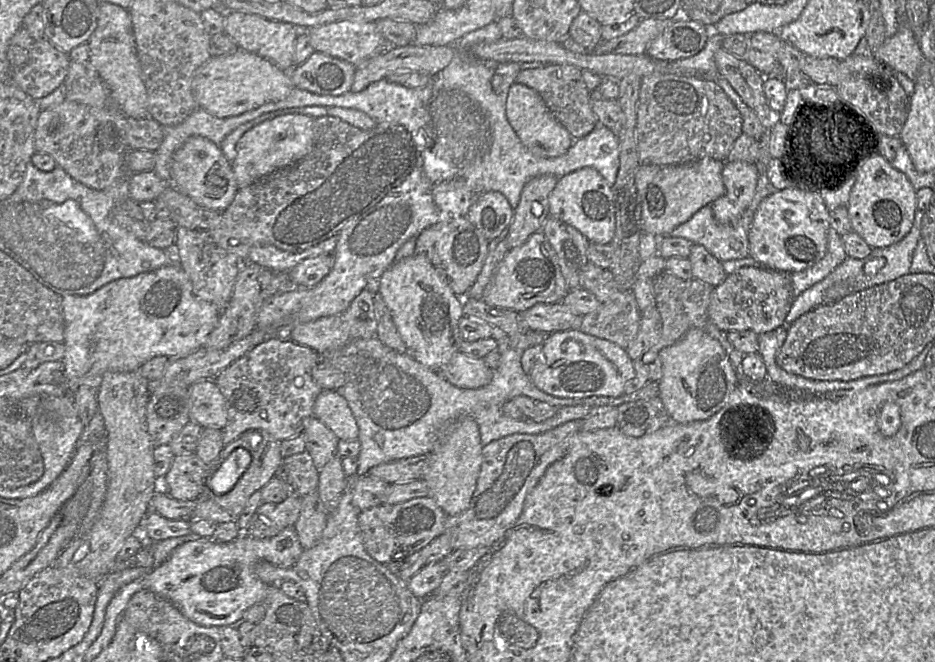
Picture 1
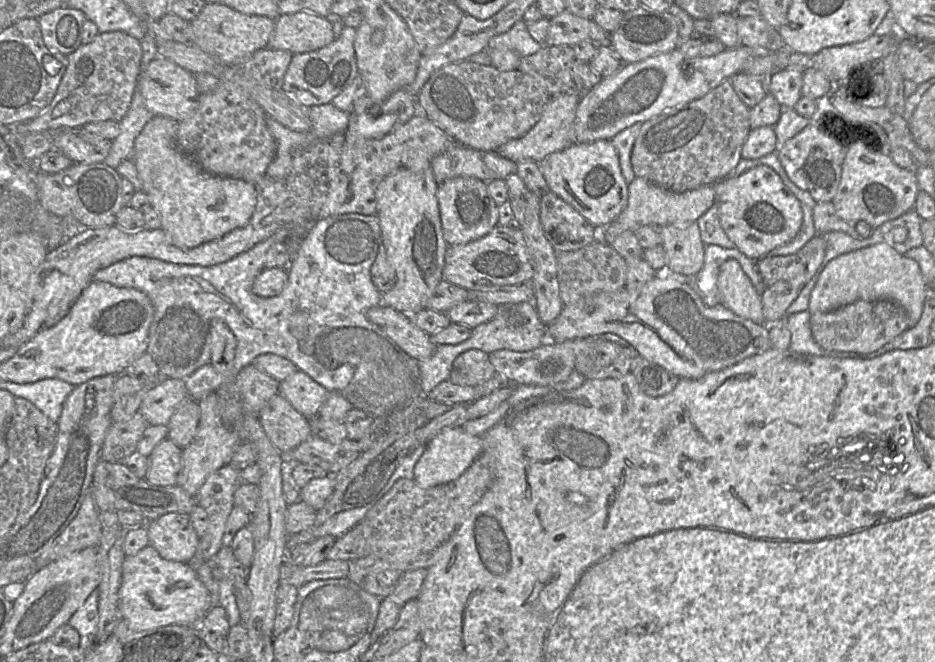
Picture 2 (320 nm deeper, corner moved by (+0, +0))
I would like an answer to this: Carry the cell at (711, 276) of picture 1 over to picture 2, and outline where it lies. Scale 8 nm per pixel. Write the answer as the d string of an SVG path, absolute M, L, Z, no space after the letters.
M697 222L657 226L666 252L666 271L693 278L703 267L704 246Z

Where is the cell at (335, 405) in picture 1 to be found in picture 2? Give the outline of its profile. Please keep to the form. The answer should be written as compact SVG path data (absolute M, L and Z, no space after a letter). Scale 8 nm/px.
M296 369L286 379L279 382L278 394L306 418L318 415L329 391L303 371Z

